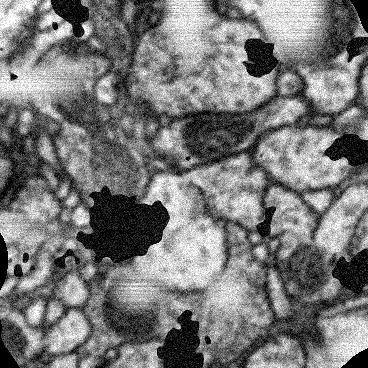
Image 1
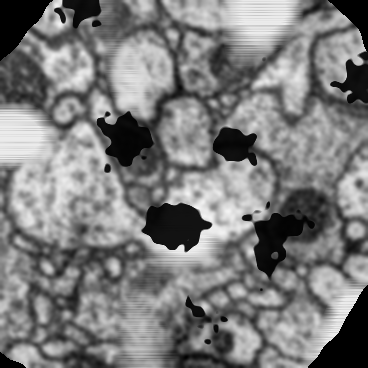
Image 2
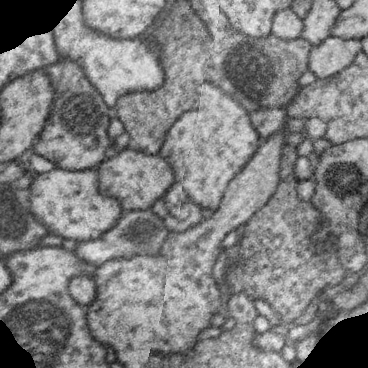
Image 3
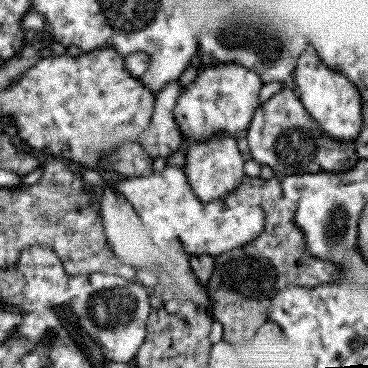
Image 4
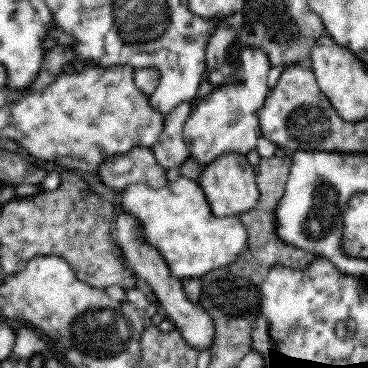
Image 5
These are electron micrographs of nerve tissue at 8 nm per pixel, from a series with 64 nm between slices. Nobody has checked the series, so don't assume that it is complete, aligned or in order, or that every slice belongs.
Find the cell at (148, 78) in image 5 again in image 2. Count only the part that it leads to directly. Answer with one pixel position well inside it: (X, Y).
(68, 108)

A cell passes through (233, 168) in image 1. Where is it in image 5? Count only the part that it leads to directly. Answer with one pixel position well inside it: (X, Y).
(230, 183)

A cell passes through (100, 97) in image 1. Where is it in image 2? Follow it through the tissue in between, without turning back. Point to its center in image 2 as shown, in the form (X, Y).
(115, 266)

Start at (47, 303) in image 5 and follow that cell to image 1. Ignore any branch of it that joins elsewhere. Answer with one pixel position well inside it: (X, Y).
(35, 199)

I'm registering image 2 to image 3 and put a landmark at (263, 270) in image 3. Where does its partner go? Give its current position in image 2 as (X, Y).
(111, 286)

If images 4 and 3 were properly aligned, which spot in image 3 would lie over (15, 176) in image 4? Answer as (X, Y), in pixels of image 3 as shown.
(254, 313)

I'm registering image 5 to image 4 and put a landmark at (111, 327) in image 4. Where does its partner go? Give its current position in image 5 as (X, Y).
(99, 351)

